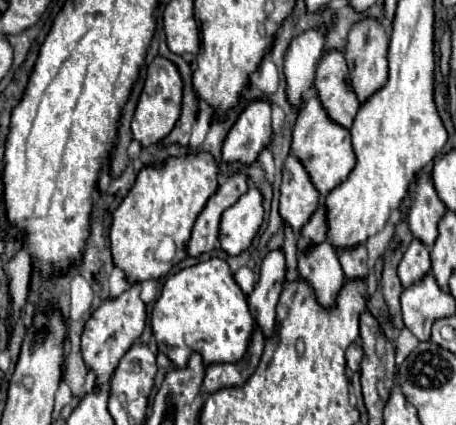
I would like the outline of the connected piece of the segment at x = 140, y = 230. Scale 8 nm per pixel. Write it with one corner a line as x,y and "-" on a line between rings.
189,153
189,155
181,155
181,157
167,157
159,167
147,165
139,171
137,181
133,185
133,189
129,191
129,195
121,201
121,205
115,209
113,213
113,223
111,223
111,253
113,253
113,261
117,267
121,267
127,275
127,279
131,283
135,281
145,281
145,279
157,279
157,277
165,277
171,269
173,263
161,263
155,257
155,249
159,245
159,241
163,237
173,237
173,241
177,243
177,261
181,261
187,255
187,241
191,237
191,229
195,225
195,219
199,217
199,213
203,211
203,207
207,205
209,197
217,193
219,189
219,165
215,163
211,153

